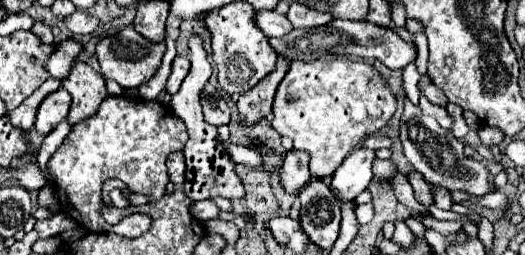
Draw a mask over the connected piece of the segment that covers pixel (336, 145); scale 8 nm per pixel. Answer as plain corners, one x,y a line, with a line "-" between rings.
327,55
310,63
290,63
274,97
272,127
290,137
294,149
310,153
310,173
314,177
328,177
356,145
384,127
394,111
396,99
372,65
352,61
346,55

